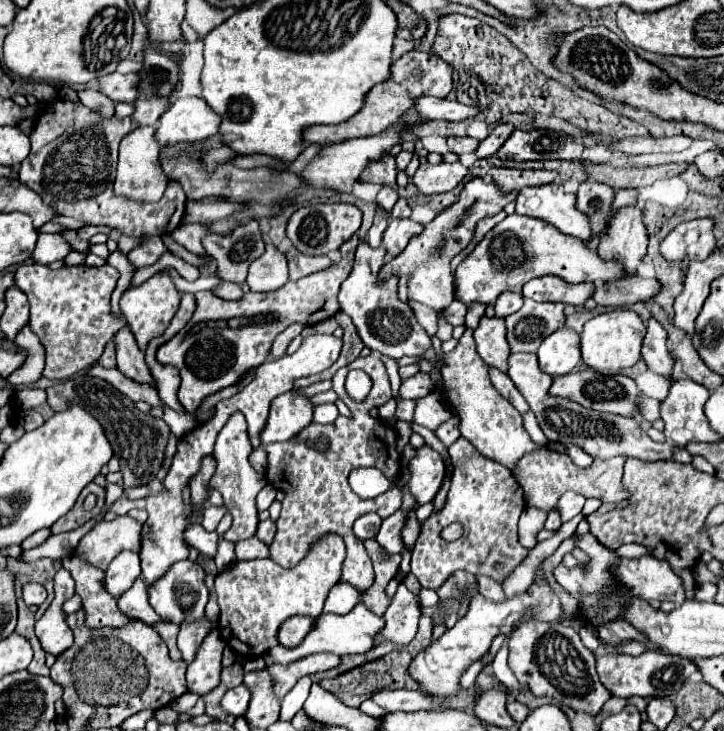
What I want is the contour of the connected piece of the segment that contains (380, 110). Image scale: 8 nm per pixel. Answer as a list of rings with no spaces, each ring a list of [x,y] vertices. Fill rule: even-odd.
[[[412,49],[394,61],[390,81],[378,83],[374,89],[370,89],[370,93],[366,95],[366,109],[362,109],[358,117],[352,117],[350,121],[342,125],[314,125],[314,129],[306,129],[306,143],[326,145],[326,143],[346,141],[354,137],[378,135],[386,131],[394,121],[398,121],[398,117],[402,117],[408,109],[412,109],[418,97],[434,95],[434,97],[444,99],[452,91],[452,71],[454,69],[440,57]]]

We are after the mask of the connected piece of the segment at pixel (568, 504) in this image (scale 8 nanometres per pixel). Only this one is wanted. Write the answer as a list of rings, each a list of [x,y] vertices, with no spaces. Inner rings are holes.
[[[564,493],[558,503],[556,503],[556,511],[560,513],[560,519],[566,523],[570,521],[572,517],[576,517],[584,507],[584,497],[582,495],[576,495],[576,493]]]

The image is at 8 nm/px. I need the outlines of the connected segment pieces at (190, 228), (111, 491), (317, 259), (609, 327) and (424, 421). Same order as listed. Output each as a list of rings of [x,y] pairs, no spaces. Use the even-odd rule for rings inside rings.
[[[182,222],[178,225],[178,229],[174,229],[172,237],[174,237],[182,247],[186,247],[190,253],[194,253],[194,255],[206,255],[205,249],[200,245],[200,239],[202,239],[202,235],[209,233],[209,229],[202,227],[201,224]]]
[[[108,485],[106,487],[106,503],[104,503],[104,509],[102,509],[102,513],[100,515],[104,515],[106,511],[108,511],[108,507],[118,499],[118,497],[122,497],[122,487],[120,485]]]
[[[292,247],[286,253],[286,259],[288,259],[288,267],[290,267],[290,281],[298,281],[300,277],[326,269],[326,265],[332,263],[326,255],[304,255],[296,247]]]
[[[614,309],[592,317],[582,331],[582,363],[604,375],[614,375],[620,369],[632,367],[640,361],[640,347],[646,335],[646,325],[632,309]]]
[[[434,391],[428,397],[416,401],[413,422],[434,432],[449,415],[450,411],[444,397],[438,391]]]

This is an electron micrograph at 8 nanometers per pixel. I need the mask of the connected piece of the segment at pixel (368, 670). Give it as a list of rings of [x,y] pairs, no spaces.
[[[394,651],[394,653],[388,653],[386,657],[382,659],[376,659],[372,663],[366,663],[366,665],[360,665],[348,673],[342,673],[334,679],[324,679],[320,681],[320,685],[334,693],[334,697],[338,697],[344,705],[348,707],[360,707],[362,701],[370,699],[374,693],[382,691],[382,689],[396,689],[396,687],[408,687],[408,689],[416,689],[418,683],[408,675],[408,665],[412,661],[412,655],[408,651]]]

